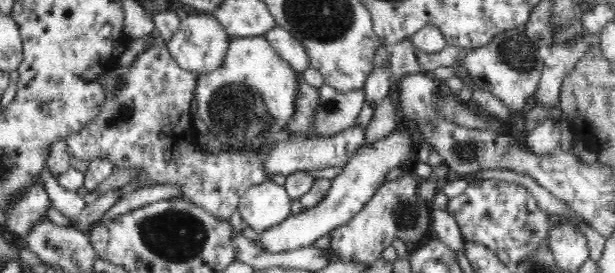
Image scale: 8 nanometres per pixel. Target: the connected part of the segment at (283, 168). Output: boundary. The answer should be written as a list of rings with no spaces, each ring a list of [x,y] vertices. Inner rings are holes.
[[[354,125],[353,127],[342,130],[334,136],[322,138],[289,138],[287,141],[276,141],[269,150],[267,157],[263,159],[263,165],[267,176],[271,178],[276,174],[292,174],[296,171],[310,171],[331,166],[340,166],[342,168],[349,158],[352,158],[366,140],[366,127],[362,125]]]

